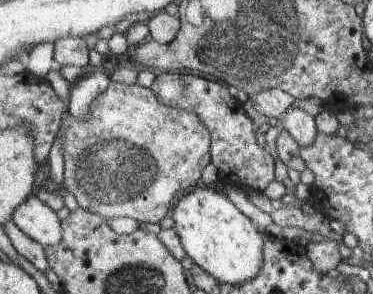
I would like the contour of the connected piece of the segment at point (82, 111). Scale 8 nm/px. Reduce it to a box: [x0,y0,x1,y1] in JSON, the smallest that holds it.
[69,67,111,121]

